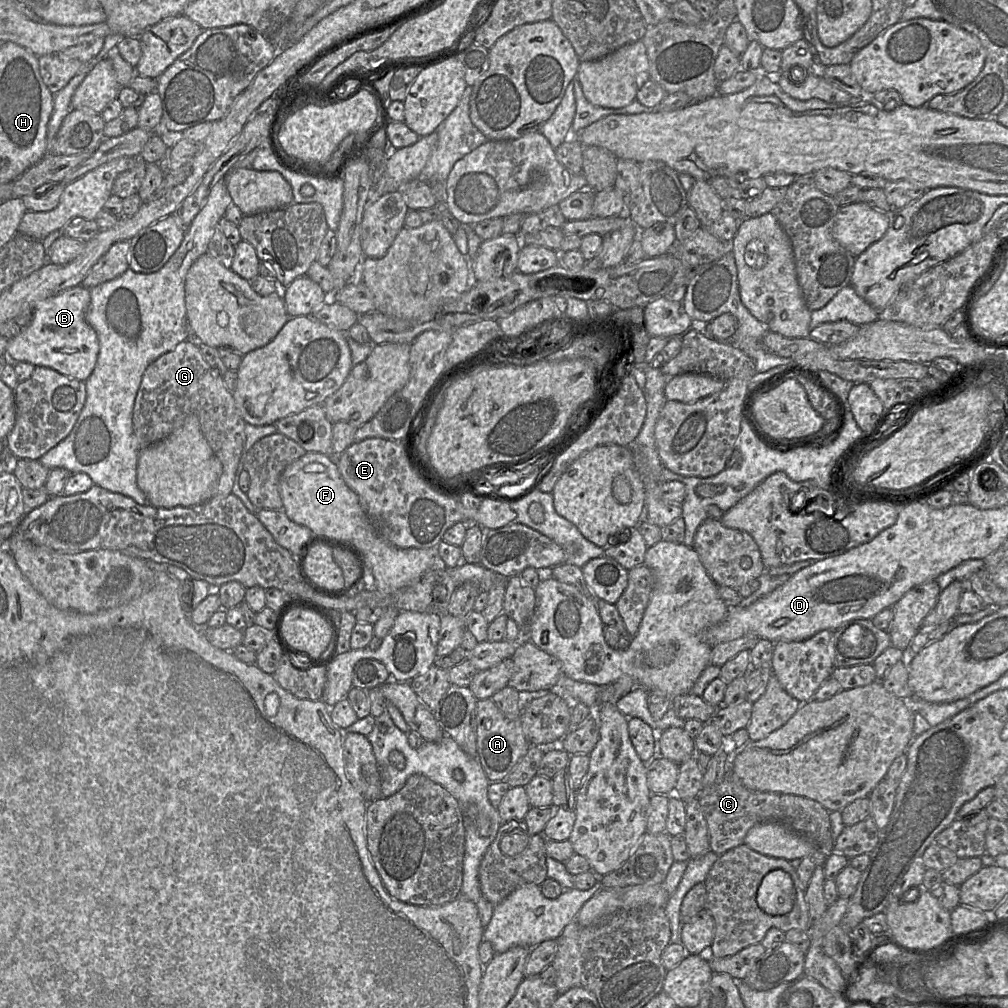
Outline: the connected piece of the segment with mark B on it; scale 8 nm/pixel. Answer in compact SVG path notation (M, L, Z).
M79 285L39 302L33 310L30 324L16 337L9 339L4 356L14 363L28 362L35 367L49 367L67 377L85 382L94 370L100 348L96 331L85 319L90 300L90 289Z

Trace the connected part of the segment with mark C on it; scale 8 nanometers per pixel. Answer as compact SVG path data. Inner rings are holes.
M732 758L722 781L714 786L704 786L698 794L697 799L700 802L708 824L710 850L717 855L722 855L728 850L741 845L744 843L745 836L752 827L769 821L776 821L787 825L798 834L810 840L817 848L827 849L828 851L833 850L835 841L832 839L830 811L819 802L807 797L795 794L760 792L746 788L732 771Z

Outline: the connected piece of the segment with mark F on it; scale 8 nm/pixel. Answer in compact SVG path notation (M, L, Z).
M306 452L282 472L279 491L282 510L291 521L309 528L313 533L346 539L357 546L369 570L370 585L380 591L394 593L418 580L428 570L446 568L437 547L401 549L384 540L362 508L357 494L344 482L334 458Z

